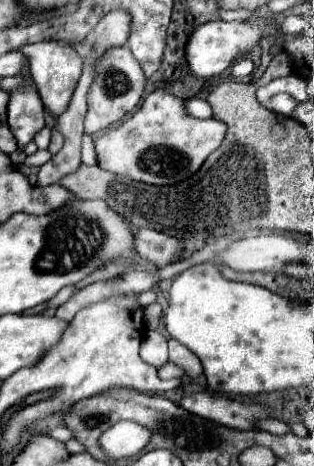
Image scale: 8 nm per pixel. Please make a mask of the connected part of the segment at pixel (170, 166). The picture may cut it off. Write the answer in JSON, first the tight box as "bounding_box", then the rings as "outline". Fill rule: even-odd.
{"bounding_box":[95,92,227,186],"outline":[[[151,92],[143,106],[121,126],[95,140],[99,166],[107,172],[129,176],[131,180],[165,186],[189,178],[207,156],[223,142],[227,126],[219,120],[191,118],[183,110],[183,100],[165,92]]]}

